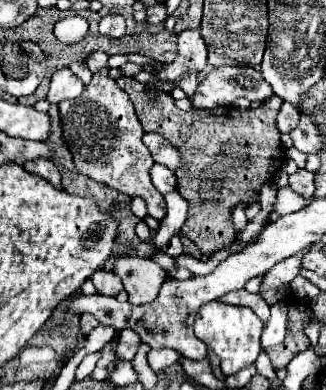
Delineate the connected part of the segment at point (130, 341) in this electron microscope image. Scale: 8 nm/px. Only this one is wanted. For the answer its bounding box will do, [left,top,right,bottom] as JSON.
[119,329,141,359]

